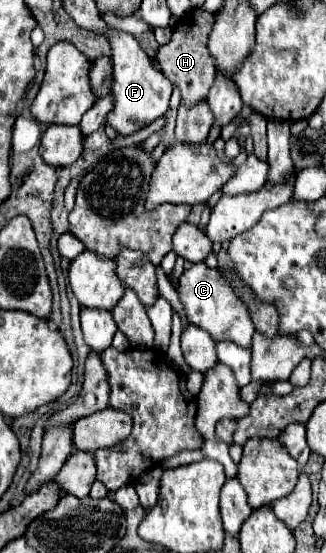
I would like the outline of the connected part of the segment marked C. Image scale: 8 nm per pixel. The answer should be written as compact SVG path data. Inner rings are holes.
M194 263L192 269L182 273L178 293L190 323L208 331L216 343L222 339L228 339L242 347L252 345L254 323L250 321L248 307L234 295L228 281L218 273L218 269L210 269L206 263Z

